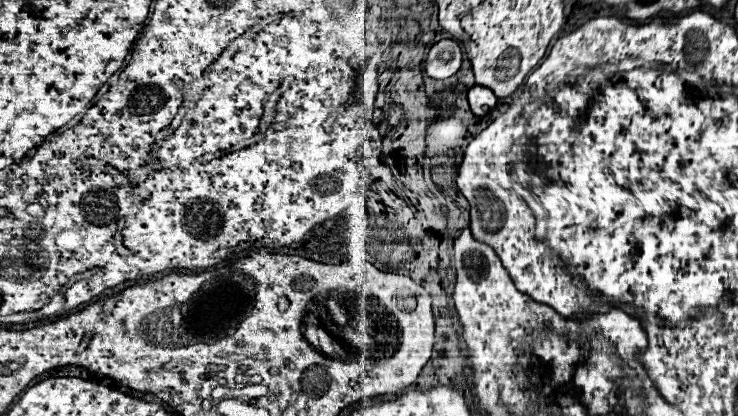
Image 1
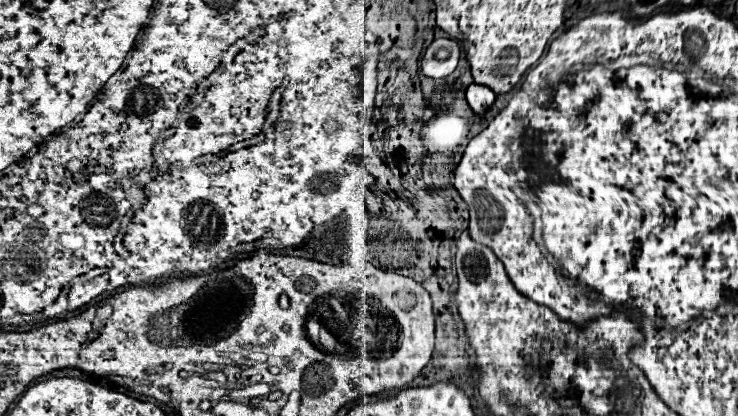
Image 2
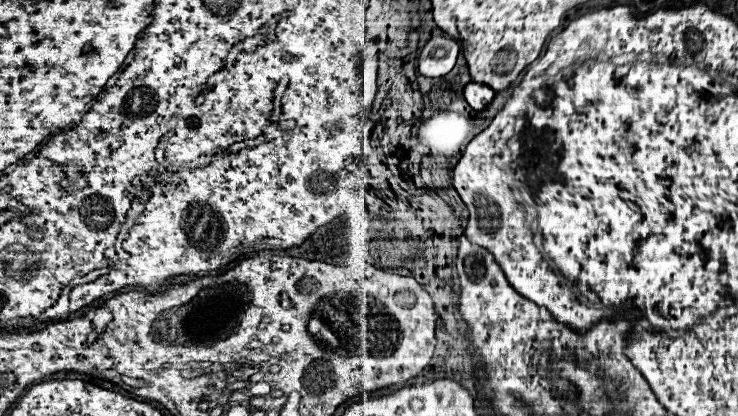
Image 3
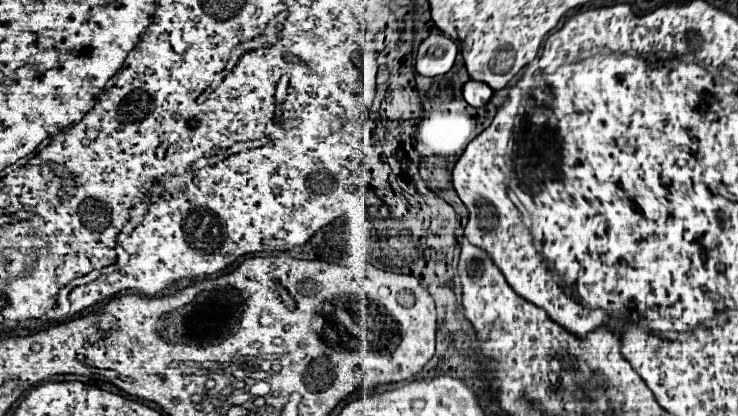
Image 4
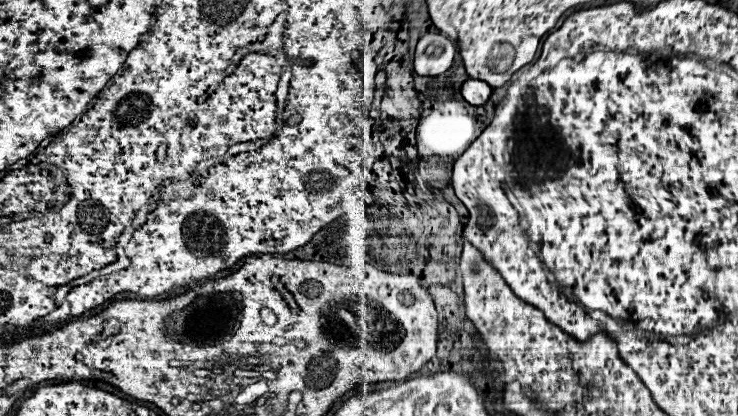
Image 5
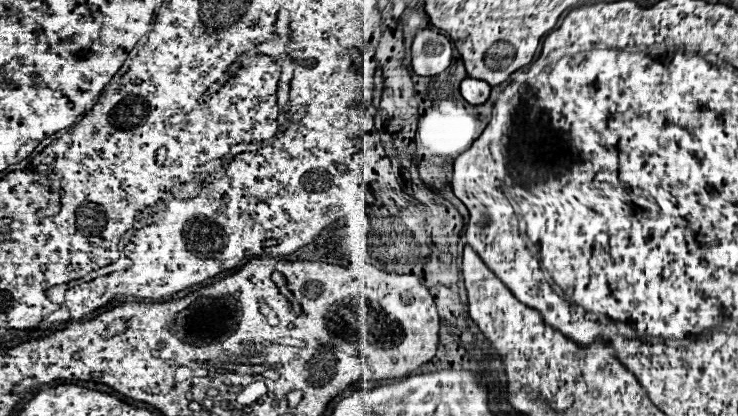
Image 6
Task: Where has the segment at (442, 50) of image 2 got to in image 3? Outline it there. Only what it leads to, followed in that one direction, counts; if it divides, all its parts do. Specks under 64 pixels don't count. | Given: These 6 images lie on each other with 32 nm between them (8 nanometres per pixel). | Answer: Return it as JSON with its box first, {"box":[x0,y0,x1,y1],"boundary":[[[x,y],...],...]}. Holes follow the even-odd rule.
{"box":[418,36,460,78],"boundary":[[[432,36],[418,54],[418,72],[426,78],[438,78],[448,74],[456,66],[460,46],[452,38]]]}

